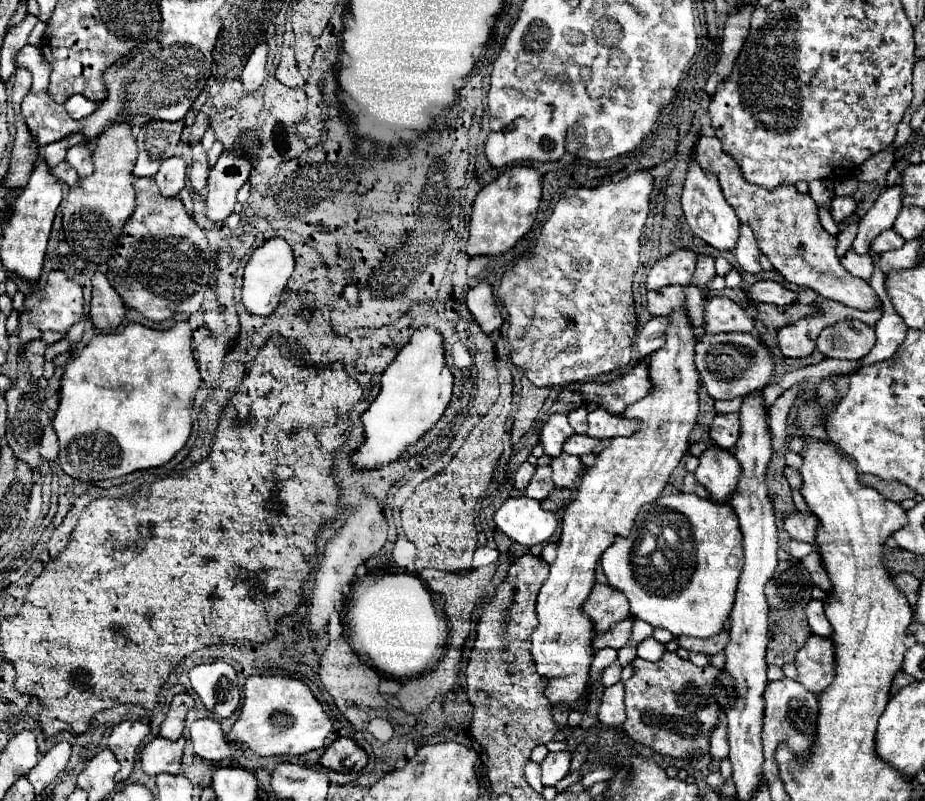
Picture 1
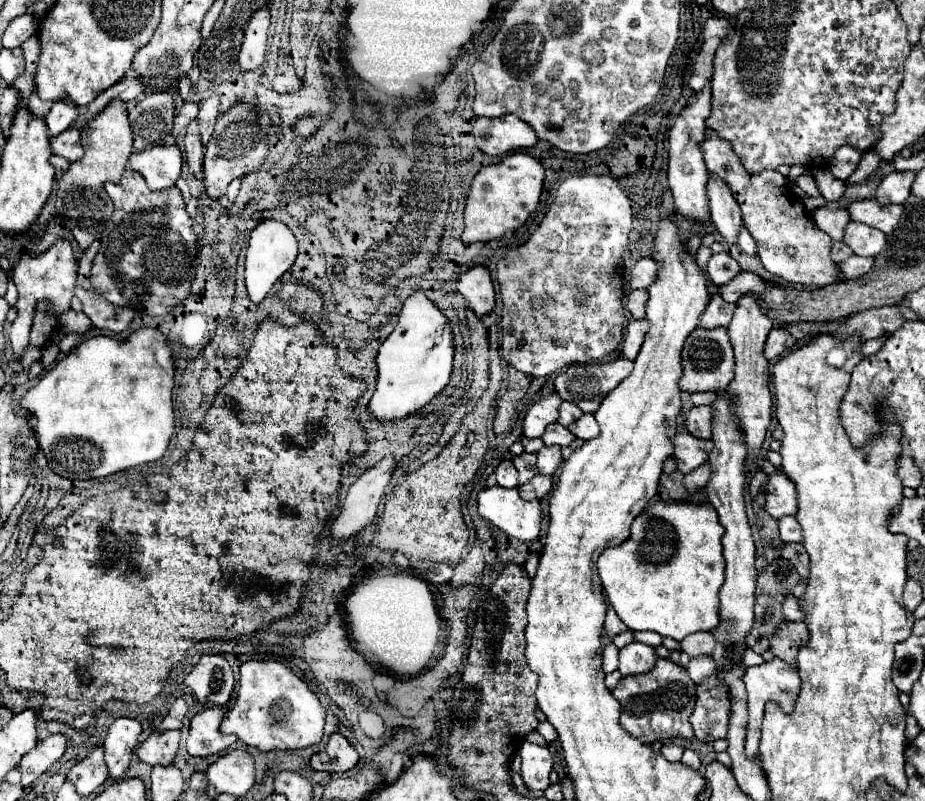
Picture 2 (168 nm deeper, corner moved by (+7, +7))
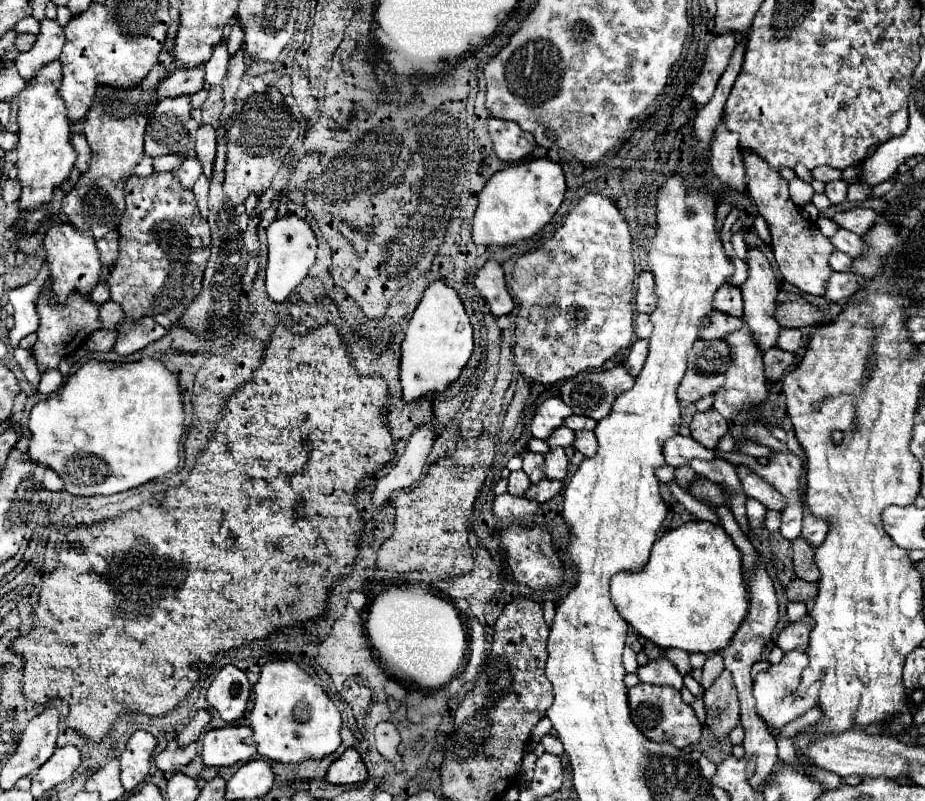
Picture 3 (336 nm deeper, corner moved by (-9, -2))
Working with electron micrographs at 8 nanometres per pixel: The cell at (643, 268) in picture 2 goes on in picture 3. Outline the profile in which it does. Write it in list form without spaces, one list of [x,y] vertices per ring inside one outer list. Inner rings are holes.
[[[646,271],[638,277],[638,293],[636,293],[636,311],[638,313],[652,313],[656,305],[656,291],[654,291],[652,273]]]

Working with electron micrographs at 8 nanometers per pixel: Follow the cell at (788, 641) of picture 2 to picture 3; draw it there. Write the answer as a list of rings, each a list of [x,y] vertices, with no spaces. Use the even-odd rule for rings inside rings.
[[[806,615],[804,619],[796,621],[796,623],[790,623],[780,635],[778,635],[778,647],[788,653],[788,651],[800,651],[804,653],[808,649],[808,635],[812,631],[814,623],[812,619]]]

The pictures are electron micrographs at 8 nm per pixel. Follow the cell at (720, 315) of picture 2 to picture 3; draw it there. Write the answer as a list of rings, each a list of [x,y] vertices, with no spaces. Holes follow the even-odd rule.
[[[716,311],[716,315],[712,315],[710,323],[700,331],[700,339],[724,339],[726,335],[730,335],[732,331],[738,331],[742,327],[742,317],[732,317],[732,315],[724,315],[722,311]]]

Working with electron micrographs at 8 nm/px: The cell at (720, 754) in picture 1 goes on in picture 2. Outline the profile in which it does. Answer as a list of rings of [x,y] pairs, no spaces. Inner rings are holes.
[[[716,674],[696,686],[696,706],[690,716],[694,736],[702,742],[714,742],[726,736],[730,698],[726,684]]]

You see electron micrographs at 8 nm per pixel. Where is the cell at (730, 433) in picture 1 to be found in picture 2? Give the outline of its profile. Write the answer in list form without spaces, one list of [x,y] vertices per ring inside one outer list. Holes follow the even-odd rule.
[[[694,406],[686,412],[686,430],[696,438],[710,438],[710,406]]]

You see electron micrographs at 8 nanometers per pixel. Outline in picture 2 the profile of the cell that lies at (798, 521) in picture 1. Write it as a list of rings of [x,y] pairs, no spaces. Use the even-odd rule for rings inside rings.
[[[782,470],[768,474],[764,484],[764,496],[766,496],[764,510],[776,520],[782,516],[794,516],[798,510],[796,486]]]

